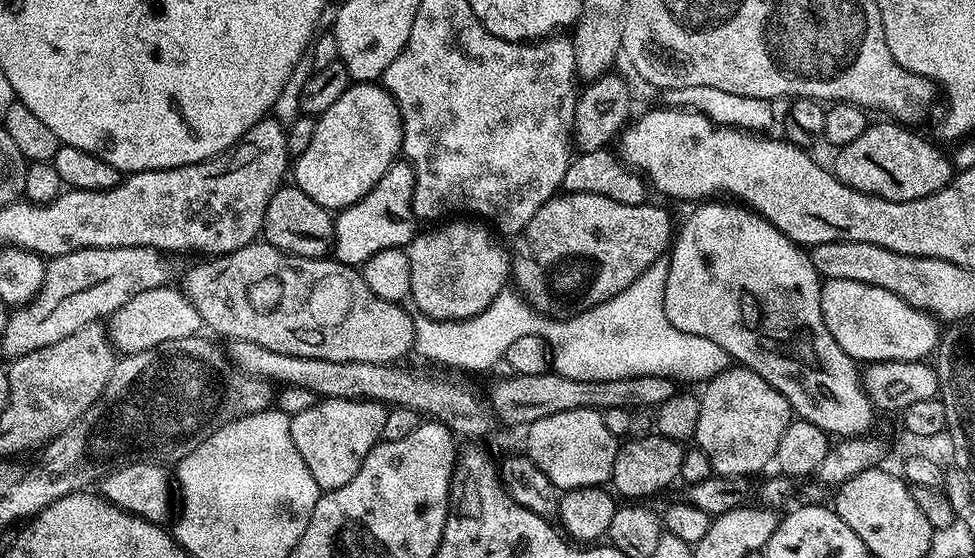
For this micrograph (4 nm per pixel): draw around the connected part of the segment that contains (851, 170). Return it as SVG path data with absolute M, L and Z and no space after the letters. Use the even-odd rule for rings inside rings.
M884 122L888 124L873 123L850 146L839 149L836 155L836 168L834 175L846 186L871 196L881 196L887 200L913 200L926 198L938 190L942 190L954 175L954 165L947 155L943 156L928 140L919 136L919 131L905 126L899 122Z

